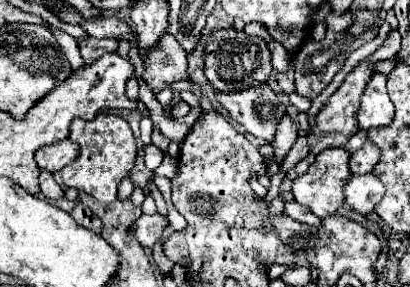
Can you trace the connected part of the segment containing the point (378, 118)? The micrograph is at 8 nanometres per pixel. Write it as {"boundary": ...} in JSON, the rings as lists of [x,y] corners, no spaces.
{"boundary":[[[376,72],[370,82],[366,84],[366,90],[360,100],[358,110],[358,126],[368,130],[374,126],[386,126],[394,118],[394,104],[388,98],[386,92],[386,76]]]}

